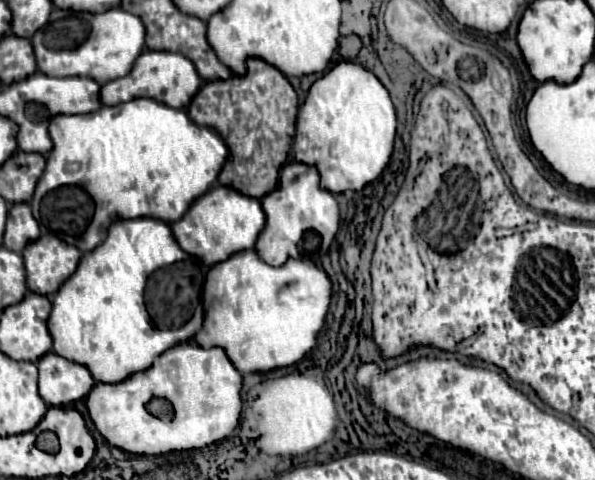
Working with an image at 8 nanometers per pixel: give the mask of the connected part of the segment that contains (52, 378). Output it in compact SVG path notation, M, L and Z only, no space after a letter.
M48 352L38 360L38 388L48 406L64 406L84 398L96 380L82 364L64 360L62 356Z

